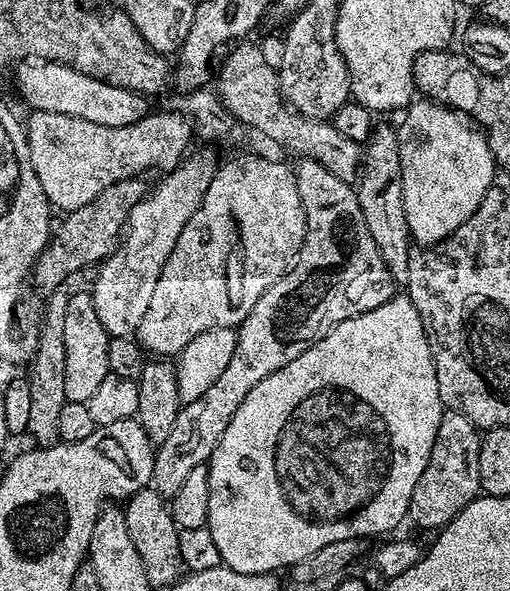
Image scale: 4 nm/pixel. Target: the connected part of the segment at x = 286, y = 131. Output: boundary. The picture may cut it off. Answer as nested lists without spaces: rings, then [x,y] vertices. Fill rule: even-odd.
[[[251,40],[236,43],[231,49],[226,51],[228,54],[215,76],[216,93],[228,113],[234,115],[236,121],[242,125],[255,128],[275,143],[299,154],[300,157],[321,163],[341,180],[352,183],[361,166],[360,145],[342,136],[334,123],[306,117],[283,103],[278,69],[272,63],[269,64],[264,52],[251,43]]]

